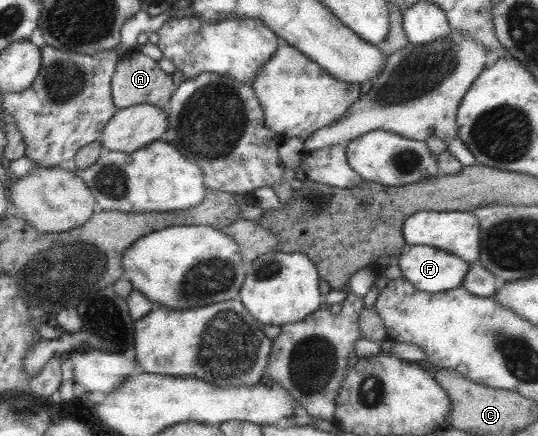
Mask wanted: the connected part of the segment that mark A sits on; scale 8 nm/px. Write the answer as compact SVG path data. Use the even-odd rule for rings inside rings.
M142 53L123 56L116 65L110 84L113 102L118 110L144 103L163 108L177 88L172 82L172 74L161 71L157 61Z

